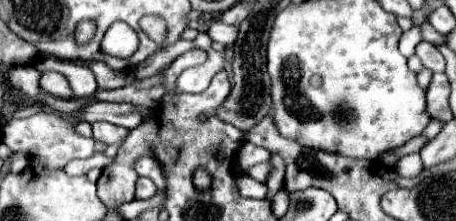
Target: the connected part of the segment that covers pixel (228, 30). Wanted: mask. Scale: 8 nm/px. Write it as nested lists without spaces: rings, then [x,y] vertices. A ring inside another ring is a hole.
[[[213,21],[211,27],[209,27],[209,37],[213,41],[219,41],[223,45],[233,45],[237,41],[237,35],[239,35],[239,27],[235,25],[225,25],[221,21]]]

